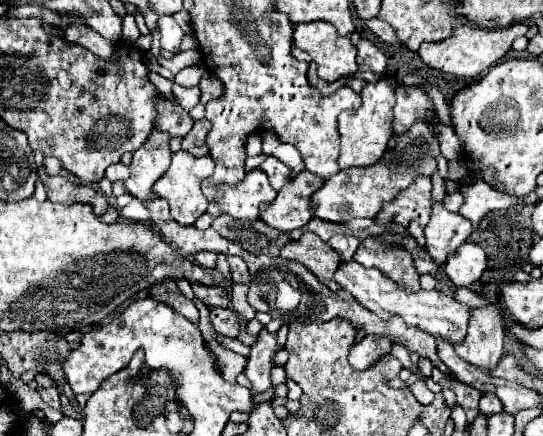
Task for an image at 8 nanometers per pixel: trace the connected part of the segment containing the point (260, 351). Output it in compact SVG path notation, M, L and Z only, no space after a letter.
M265 327L259 331L255 345L251 345L251 355L247 359L245 375L253 383L251 395L263 393L271 387L273 355L277 353L277 333L269 333Z

